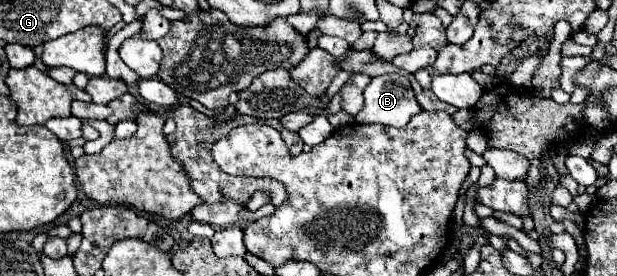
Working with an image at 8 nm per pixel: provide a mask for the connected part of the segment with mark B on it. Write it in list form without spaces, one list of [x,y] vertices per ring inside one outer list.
[[[384,74],[372,78],[364,90],[364,108],[356,114],[358,124],[388,124],[404,128],[422,108],[414,98],[410,80],[402,74]]]

